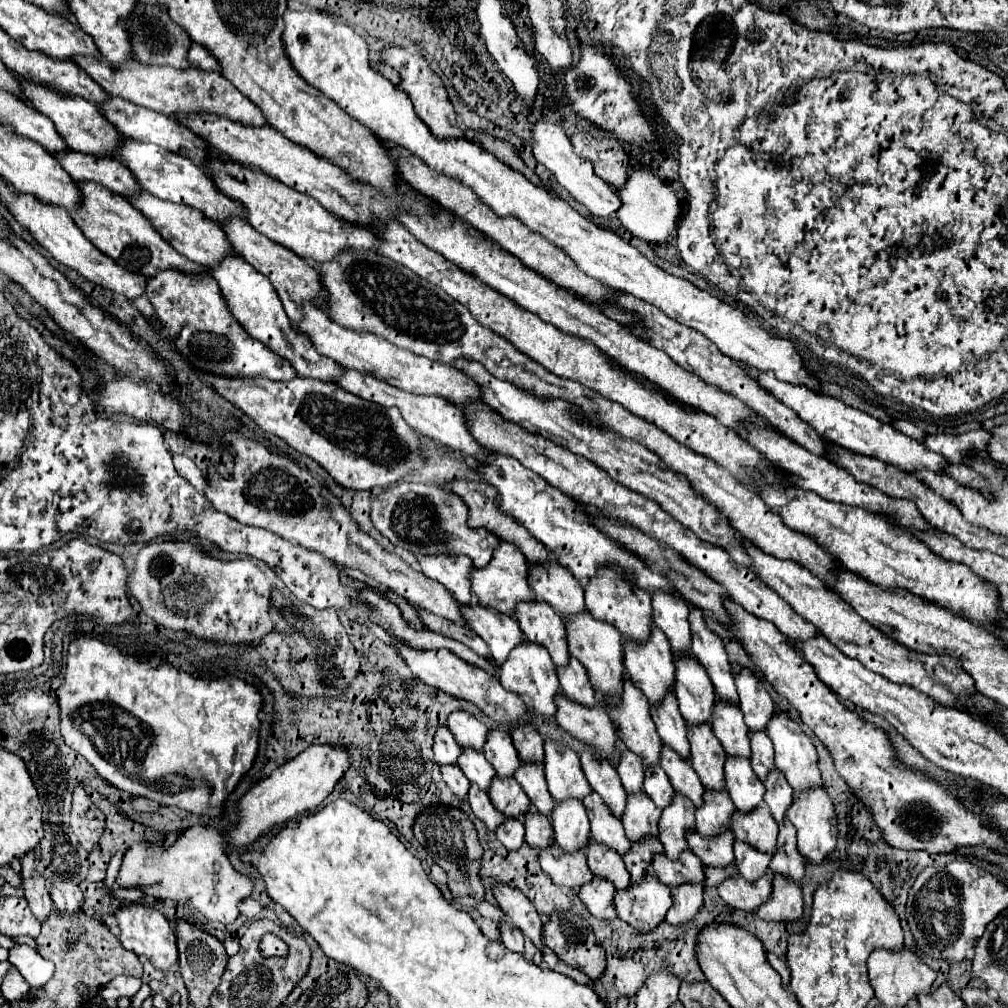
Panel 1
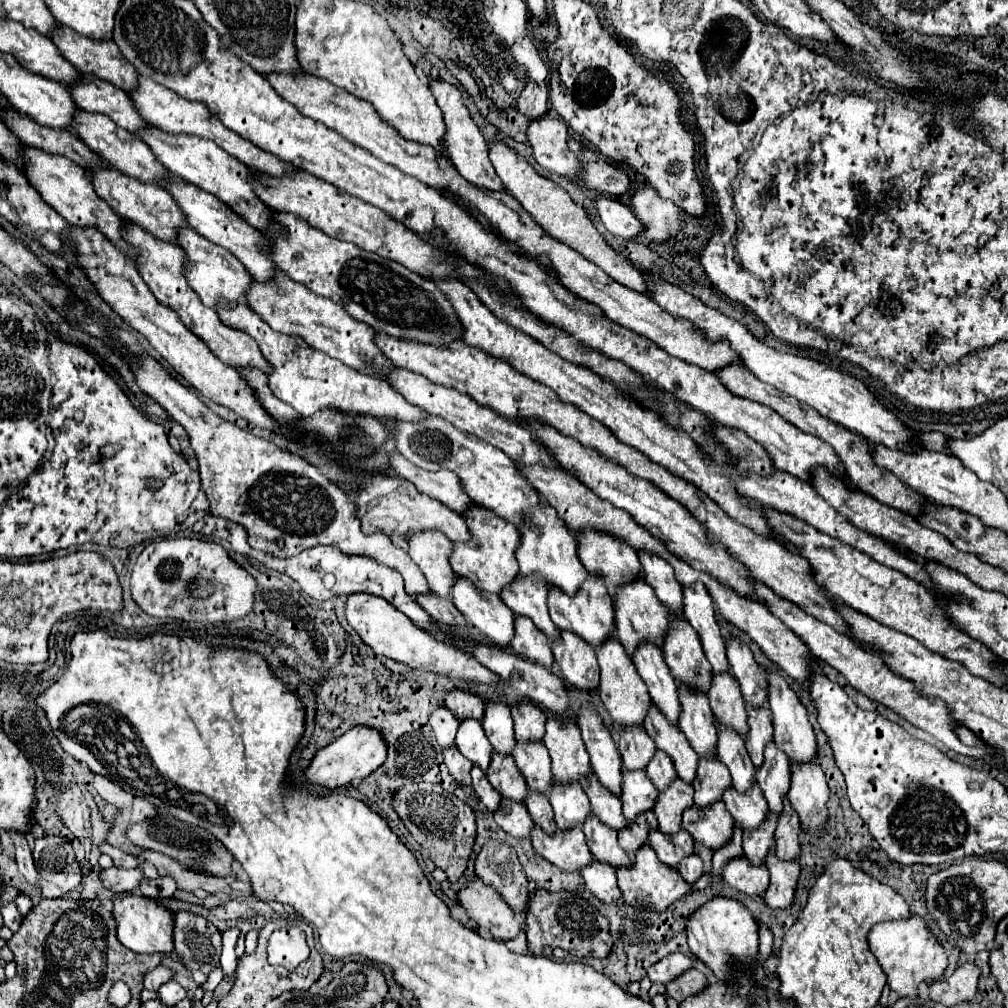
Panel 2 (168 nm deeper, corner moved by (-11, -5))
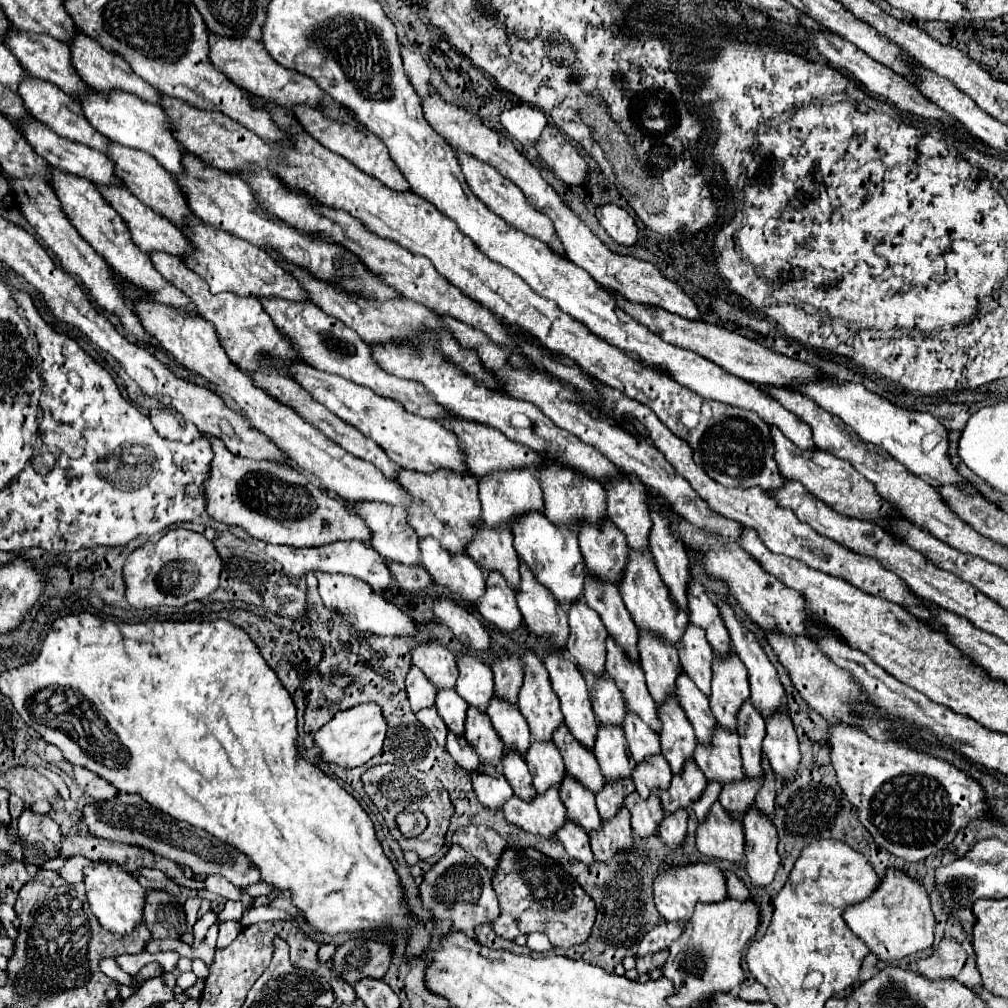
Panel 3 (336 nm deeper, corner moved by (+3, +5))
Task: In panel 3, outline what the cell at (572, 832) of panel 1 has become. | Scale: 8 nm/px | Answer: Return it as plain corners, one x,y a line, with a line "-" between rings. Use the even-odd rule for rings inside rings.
534,741
530,745
530,751
526,751
524,759
538,793
544,793
552,785
558,787
560,781
564,779
564,771
566,771
564,761
562,755
558,753
558,747
552,741
548,743

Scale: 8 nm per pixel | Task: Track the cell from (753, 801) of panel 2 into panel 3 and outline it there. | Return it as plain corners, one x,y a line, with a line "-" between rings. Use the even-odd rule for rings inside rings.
716,725
710,745
698,741
698,749
694,751
694,761
698,763
706,779
718,779
722,783
730,783
744,777
738,735
726,733
722,725

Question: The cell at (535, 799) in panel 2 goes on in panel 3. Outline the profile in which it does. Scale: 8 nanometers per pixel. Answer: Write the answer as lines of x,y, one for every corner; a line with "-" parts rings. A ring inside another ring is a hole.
504,751
504,755
502,755
502,769
504,769
504,775
510,781
514,793
520,799
532,801
536,797
534,785
530,781
530,773
526,769
526,761
524,761
522,755
518,755
514,751

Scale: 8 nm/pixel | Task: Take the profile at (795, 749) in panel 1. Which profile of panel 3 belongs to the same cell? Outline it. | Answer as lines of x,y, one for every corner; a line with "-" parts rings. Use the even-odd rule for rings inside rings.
716,595
716,597
714,597
714,603
716,603
718,609
720,609
720,617
724,619
724,625
726,625
726,629
728,629
728,633
730,633
730,639
732,639
732,647
734,647
734,651
738,653
738,657
742,659
742,663
744,663
746,669
748,669
750,691
752,691
752,695
750,695
752,705
754,705
762,715
772,715
772,713
780,711
780,709
782,709
784,687
782,687
782,683
780,683
780,679
778,679
778,673
776,673
774,665
772,665
770,659
766,657
766,653
764,653
760,641
756,639
756,635
754,635
750,629
746,629
746,627
736,619
734,609
732,609
722,597

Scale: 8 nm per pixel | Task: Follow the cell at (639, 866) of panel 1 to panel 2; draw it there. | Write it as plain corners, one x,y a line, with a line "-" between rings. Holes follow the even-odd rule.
648,811
646,815
640,815
640,819
636,819
634,823
630,823
624,831
618,833
618,843
620,847
630,853
636,855
636,851
640,851
640,847
644,847
648,843
648,835
650,829
658,829
656,823
656,815
652,811

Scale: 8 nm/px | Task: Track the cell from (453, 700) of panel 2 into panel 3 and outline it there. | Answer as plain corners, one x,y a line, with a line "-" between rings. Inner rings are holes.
430,639
410,651
412,663
418,665
426,677
432,681
438,689
450,689
456,685
458,669
456,669
456,657
436,639

